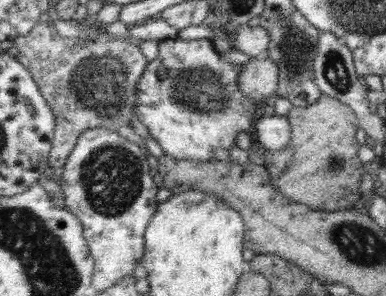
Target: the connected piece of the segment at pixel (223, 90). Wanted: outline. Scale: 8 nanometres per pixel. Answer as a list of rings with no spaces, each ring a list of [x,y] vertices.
[[[178,37],[174,39],[163,40],[158,44],[158,55],[154,60],[149,62],[149,65],[145,67],[144,74],[141,75],[140,82],[137,83],[137,116],[139,121],[145,125],[149,135],[153,137],[161,146],[164,153],[176,157],[177,159],[189,159],[191,161],[197,161],[205,163],[215,159],[215,151],[223,148],[225,151],[231,151],[231,149],[237,148],[237,135],[243,131],[243,133],[256,133],[256,123],[261,117],[259,108],[259,102],[255,102],[253,98],[249,98],[247,92],[241,90],[239,79],[241,77],[241,71],[244,70],[243,64],[229,63],[225,61],[219,54],[219,51],[215,49],[215,45],[211,39],[200,38],[194,40],[180,40]]]

